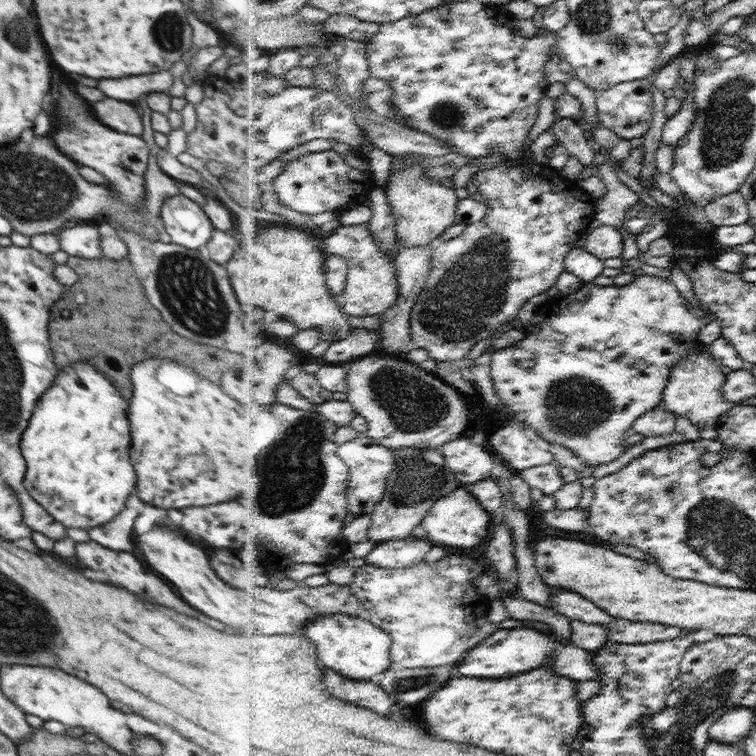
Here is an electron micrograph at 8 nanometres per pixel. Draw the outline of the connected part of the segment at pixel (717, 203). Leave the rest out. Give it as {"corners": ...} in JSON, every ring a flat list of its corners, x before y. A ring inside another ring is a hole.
{"corners":[[739,190,723,197,716,197,703,209,715,227,744,224,750,219,746,199]]}

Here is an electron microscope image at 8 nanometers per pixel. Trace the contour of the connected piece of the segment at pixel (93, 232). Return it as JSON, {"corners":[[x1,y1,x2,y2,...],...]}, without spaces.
{"corners":[[79,223,72,228,63,228,58,234,60,248,69,256,77,256,85,259,104,258,100,248,100,233,96,225]]}

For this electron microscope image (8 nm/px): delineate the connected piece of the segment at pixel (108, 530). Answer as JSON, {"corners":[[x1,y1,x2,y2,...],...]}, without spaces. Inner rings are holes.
{"corners":[[124,507,124,512,120,512,114,520,90,528,88,534,94,542,118,550,118,552,130,552,134,548,134,534,139,534,138,530,132,530,132,524,136,528,138,523,138,510,136,508]]}

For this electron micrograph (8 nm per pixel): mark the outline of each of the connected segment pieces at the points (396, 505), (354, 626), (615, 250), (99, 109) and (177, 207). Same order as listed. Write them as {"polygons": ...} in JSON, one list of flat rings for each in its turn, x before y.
{"polygons":[[[417,446,398,448,396,458,399,465,392,471,387,496,376,507,373,514,370,540,376,544,412,538,414,530,423,524,432,507,461,487,459,478,448,466,442,449,418,448]],[[321,614,312,619,306,626,307,634,319,648,319,657,322,662,333,669,339,670,348,678,356,680,375,680,395,666,391,650,393,636,376,626,376,623,351,614]],[[602,225,593,229,588,236,586,247,592,254,608,260,624,256,624,234,612,225]],[[106,98,102,102,94,102,92,110,94,110,96,118,112,130,141,136,141,116,136,113,136,108,132,108,130,104,118,102,114,98]],[[183,195,167,198,159,216,170,243,190,250,206,245,215,229,204,209]]]}

